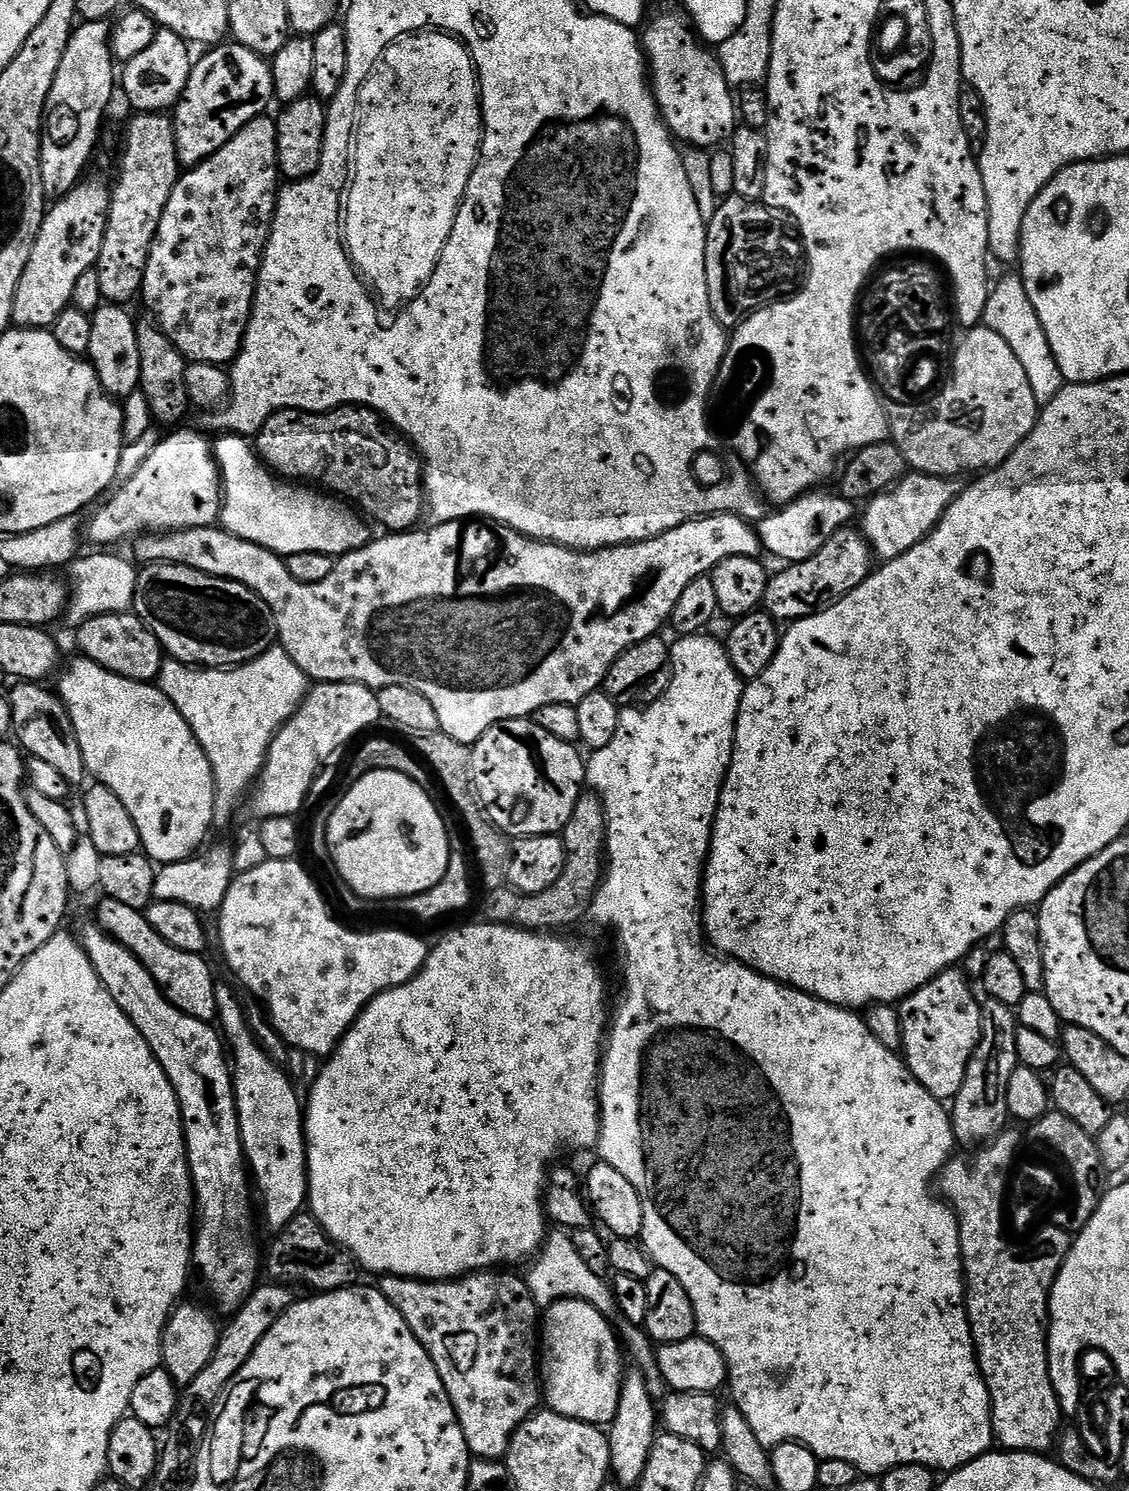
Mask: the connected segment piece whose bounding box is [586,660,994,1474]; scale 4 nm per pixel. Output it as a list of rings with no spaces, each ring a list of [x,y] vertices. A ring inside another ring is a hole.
[[[680,660],[680,672],[672,672],[676,684],[668,683],[659,700],[644,707],[628,706],[621,711],[618,730],[614,738],[610,738],[610,746],[595,749],[586,760],[586,784],[595,795],[600,797],[604,805],[604,821],[606,834],[604,835],[604,850],[606,853],[606,867],[604,879],[592,898],[590,920],[601,924],[604,928],[612,928],[616,935],[616,948],[620,951],[620,960],[624,963],[624,997],[616,1008],[616,1017],[611,1017],[610,1027],[606,1032],[606,1047],[602,1052],[602,1063],[598,1069],[598,1099],[600,1101],[600,1130],[598,1133],[599,1159],[603,1163],[614,1166],[614,1170],[626,1174],[626,1179],[632,1183],[634,1190],[642,1198],[642,1214],[644,1215],[644,1230],[642,1244],[656,1268],[665,1268],[686,1286],[686,1294],[690,1294],[690,1302],[694,1306],[696,1315],[696,1330],[704,1339],[709,1340],[722,1354],[728,1367],[727,1387],[732,1388],[731,1403],[750,1422],[758,1442],[766,1449],[776,1448],[779,1444],[795,1442],[805,1444],[820,1460],[842,1458],[842,1462],[850,1462],[861,1474],[883,1474],[892,1468],[903,1464],[921,1464],[944,1474],[951,1474],[958,1468],[965,1468],[970,1462],[993,1447],[992,1435],[992,1399],[984,1376],[980,1372],[980,1362],[976,1359],[976,1347],[972,1341],[972,1327],[968,1321],[968,1306],[966,1303],[966,1285],[964,1283],[964,1259],[960,1256],[960,1223],[956,1220],[956,1213],[934,1191],[934,1181],[944,1171],[944,1165],[953,1159],[954,1137],[952,1135],[952,1117],[949,1109],[933,1096],[914,1078],[907,1064],[897,1053],[886,1050],[874,1034],[864,1025],[863,1015],[847,1008],[839,1008],[833,1004],[822,1002],[818,996],[808,996],[797,988],[790,988],[778,980],[766,978],[763,972],[756,972],[746,964],[740,964],[731,958],[721,958],[715,951],[706,947],[702,937],[706,928],[702,923],[702,889],[706,884],[706,865],[708,851],[712,845],[712,837],[716,826],[716,811],[718,802],[724,791],[724,779],[732,767],[732,757],[728,754],[728,744],[688,744],[688,660]]]

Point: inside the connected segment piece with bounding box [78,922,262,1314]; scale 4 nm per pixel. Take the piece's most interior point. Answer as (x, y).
(225, 1249)

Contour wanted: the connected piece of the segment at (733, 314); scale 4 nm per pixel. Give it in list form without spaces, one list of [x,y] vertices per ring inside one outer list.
[[[733,194],[719,201],[714,218],[707,221],[706,282],[712,313],[725,330],[735,330],[759,308],[767,308],[769,304],[775,304],[781,298],[793,295],[805,275],[806,249],[794,235],[793,229],[784,228],[783,222],[779,219],[783,220],[763,203],[744,200],[741,196]]]

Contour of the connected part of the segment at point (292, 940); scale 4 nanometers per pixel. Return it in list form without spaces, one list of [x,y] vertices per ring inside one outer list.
[[[265,859],[264,864],[257,868],[252,868],[249,872],[244,872],[233,879],[230,890],[218,910],[220,916],[220,948],[224,951],[224,960],[228,963],[228,968],[265,1004],[270,1023],[276,1029],[278,1035],[284,1039],[285,1045],[301,1048],[304,1052],[309,1052],[312,1056],[319,1058],[331,1057],[332,1053],[340,1047],[340,1039],[348,1035],[349,1028],[355,1025],[364,1014],[364,1007],[371,1004],[375,996],[383,996],[392,988],[402,988],[407,980],[414,980],[419,977],[420,967],[427,964],[430,955],[430,948],[424,945],[424,940],[420,936],[415,936],[412,932],[399,932],[396,926],[384,926],[381,932],[351,932],[348,928],[343,928],[338,921],[332,917],[332,912],[328,909],[328,904],[324,901],[324,896],[320,893],[318,885],[312,881],[312,876],[300,865],[299,859],[295,860],[269,860]]]

